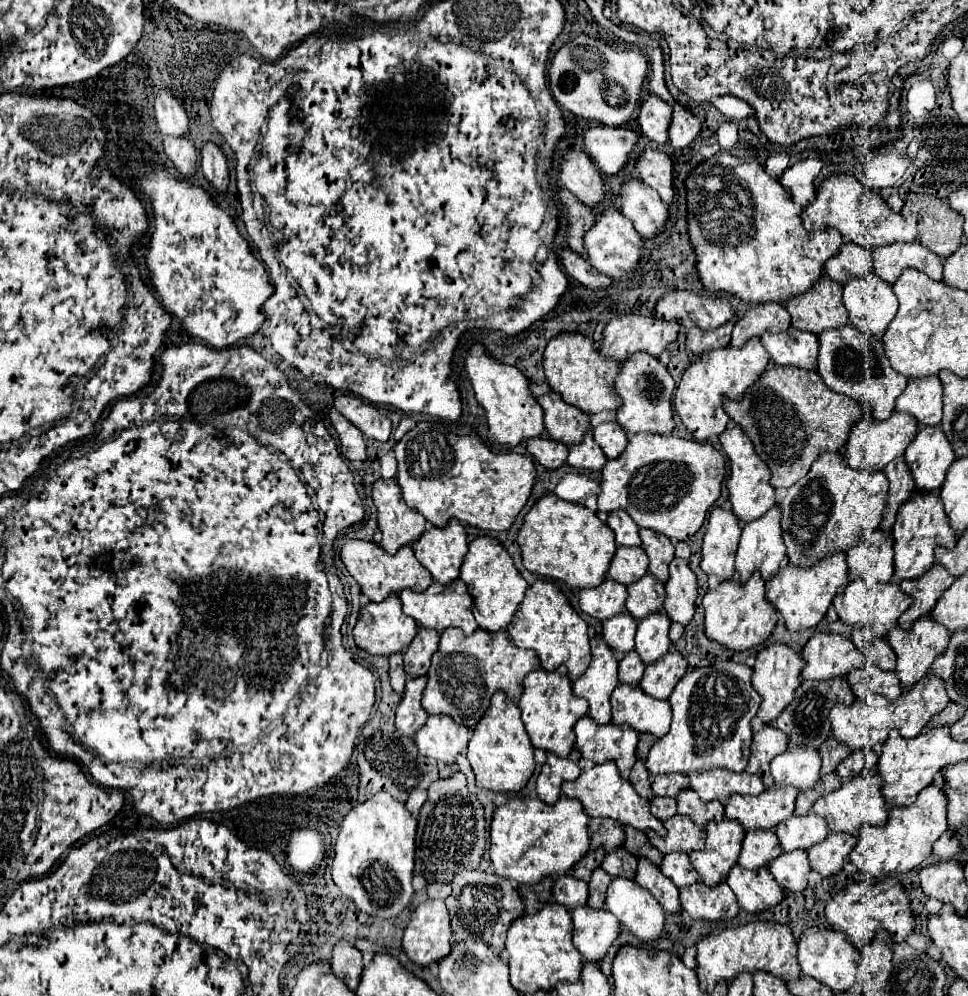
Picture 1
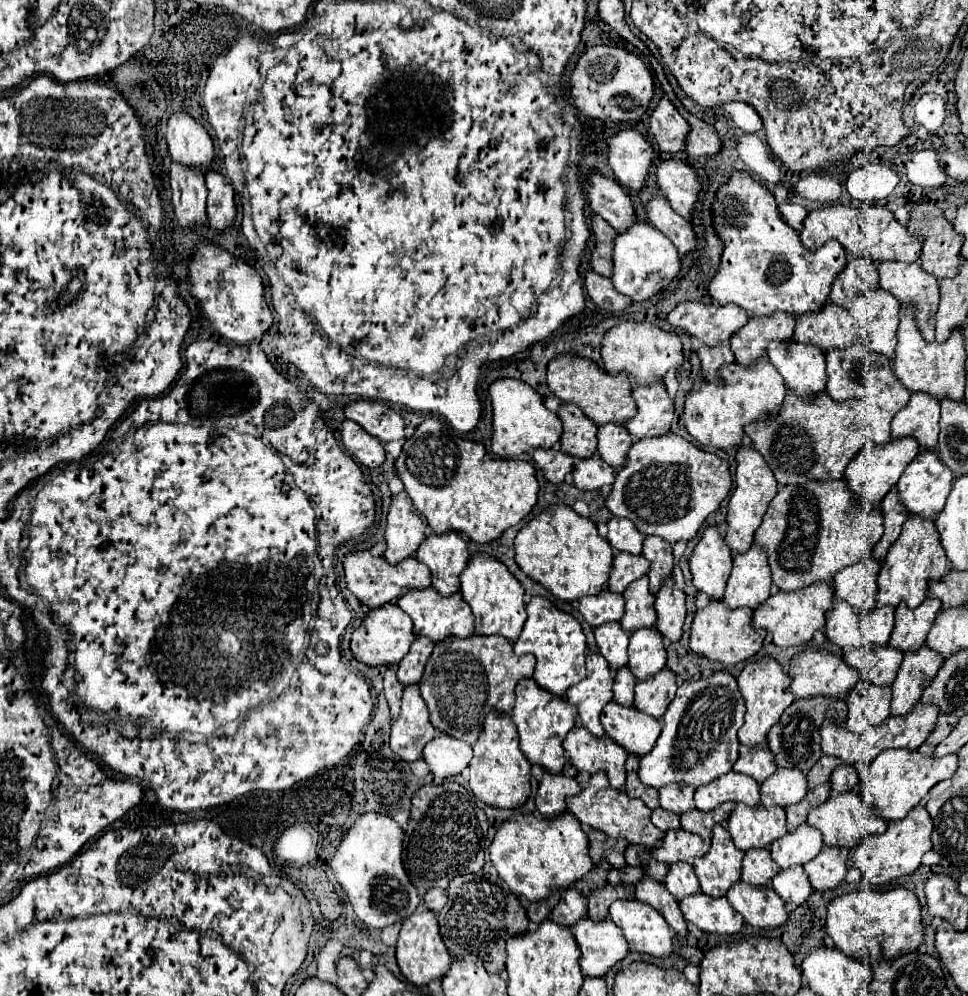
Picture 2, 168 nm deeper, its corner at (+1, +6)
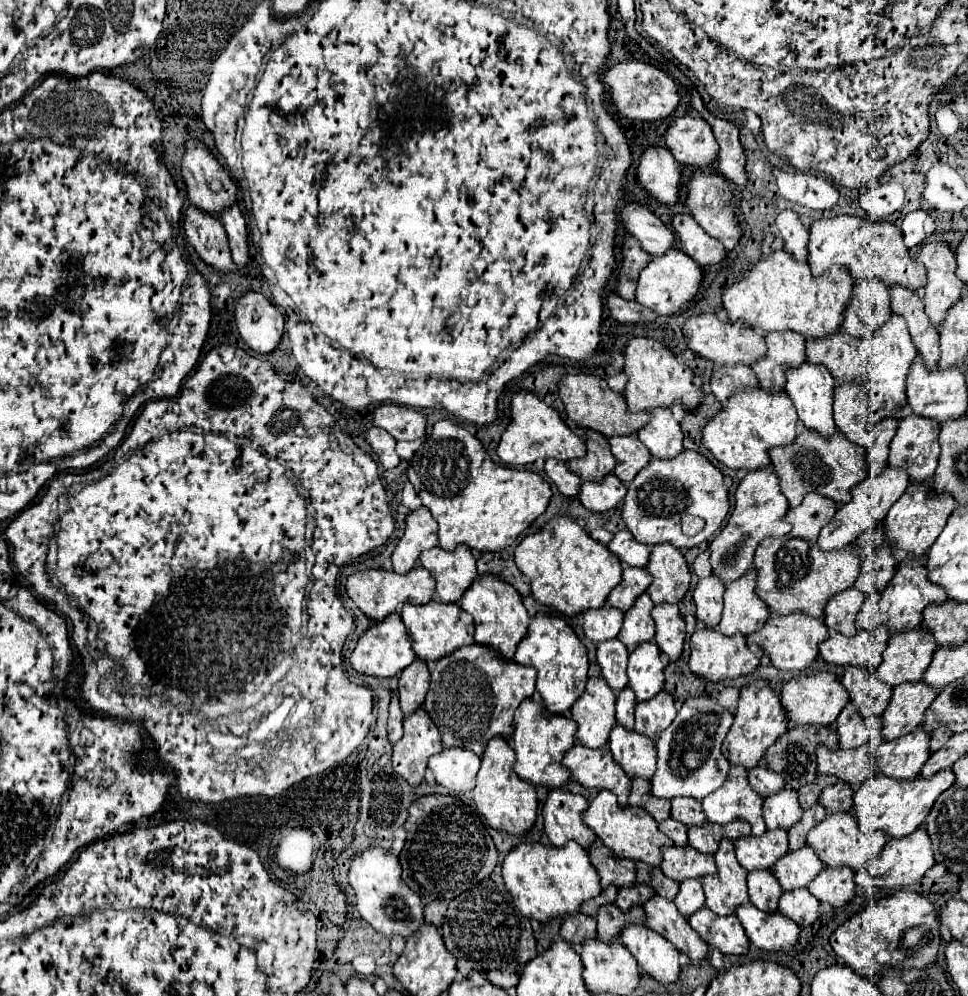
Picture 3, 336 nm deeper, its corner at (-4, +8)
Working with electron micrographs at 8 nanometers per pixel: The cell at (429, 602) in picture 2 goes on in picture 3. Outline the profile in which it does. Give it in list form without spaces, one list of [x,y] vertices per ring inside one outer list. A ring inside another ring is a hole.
[[[429,601],[425,605],[413,605],[405,603],[401,611],[403,623],[411,635],[413,649],[419,659],[435,661],[441,655],[447,655],[449,651],[455,651],[457,647],[475,643],[475,623],[473,617],[459,605],[459,603],[441,603],[441,601]]]

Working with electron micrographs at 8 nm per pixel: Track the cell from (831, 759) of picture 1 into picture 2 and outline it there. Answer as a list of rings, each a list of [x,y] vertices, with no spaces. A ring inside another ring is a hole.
[[[822,755],[822,757],[816,761],[816,765],[810,769],[810,773],[806,775],[806,779],[808,779],[808,789],[814,789],[816,785],[828,781],[830,775],[832,775],[832,771],[836,769],[836,765],[838,765],[838,761],[836,761],[834,757]]]

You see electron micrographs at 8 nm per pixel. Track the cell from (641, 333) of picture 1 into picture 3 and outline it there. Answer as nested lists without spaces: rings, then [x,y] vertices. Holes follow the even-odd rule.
[[[631,337],[625,343],[623,349],[623,359],[625,359],[625,375],[627,379],[627,387],[625,387],[625,399],[629,405],[629,411],[651,411],[653,407],[671,407],[671,403],[675,399],[683,399],[685,409],[693,409],[695,405],[701,403],[703,391],[699,387],[695,387],[693,383],[693,371],[687,365],[681,365],[675,357],[675,353],[661,341],[655,341],[651,337]]]

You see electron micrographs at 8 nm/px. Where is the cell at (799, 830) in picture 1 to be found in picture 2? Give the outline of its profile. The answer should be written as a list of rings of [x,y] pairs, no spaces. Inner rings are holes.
[[[804,823],[794,833],[786,833],[782,839],[774,841],[770,855],[780,869],[790,869],[812,861],[812,857],[816,857],[822,847],[822,835]]]

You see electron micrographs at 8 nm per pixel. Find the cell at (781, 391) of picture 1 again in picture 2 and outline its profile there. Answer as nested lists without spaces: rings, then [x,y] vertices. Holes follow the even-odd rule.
[[[788,391],[784,407],[776,419],[758,421],[746,427],[746,435],[752,439],[754,449],[766,459],[780,485],[842,479],[846,465],[868,441],[870,431],[868,401],[852,399],[836,403],[822,393],[812,403],[804,403],[792,391]]]

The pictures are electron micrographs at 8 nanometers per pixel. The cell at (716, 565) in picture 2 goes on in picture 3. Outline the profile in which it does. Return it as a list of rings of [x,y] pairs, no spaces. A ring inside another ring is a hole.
[[[711,573],[701,577],[693,591],[693,601],[697,605],[697,619],[703,621],[707,627],[717,627],[723,611],[723,581]]]

